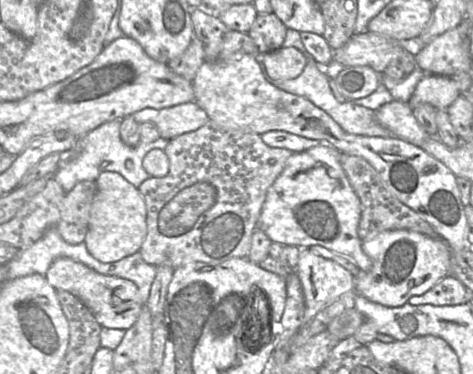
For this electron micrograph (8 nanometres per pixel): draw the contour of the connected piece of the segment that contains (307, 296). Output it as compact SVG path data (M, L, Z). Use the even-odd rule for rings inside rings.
M301 249L295 267L304 295L303 323L341 295L355 289L355 277L338 263Z

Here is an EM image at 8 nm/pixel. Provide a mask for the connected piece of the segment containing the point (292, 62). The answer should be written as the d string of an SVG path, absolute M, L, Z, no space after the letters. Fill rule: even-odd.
M281 47L266 54L263 53L262 65L265 74L274 80L289 80L301 74L309 56L297 48Z

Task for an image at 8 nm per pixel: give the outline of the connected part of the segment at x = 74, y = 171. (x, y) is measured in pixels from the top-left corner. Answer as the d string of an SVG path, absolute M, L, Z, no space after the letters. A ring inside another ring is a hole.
M112 120L80 137L76 155L62 162L50 178L55 179L65 192L69 192L79 182L95 181L102 171L110 171L122 175L128 182L138 187L150 177L142 166L145 155L153 149L164 150L167 144L167 139L159 138L154 142L140 141L136 146L127 146L120 138L120 120Z

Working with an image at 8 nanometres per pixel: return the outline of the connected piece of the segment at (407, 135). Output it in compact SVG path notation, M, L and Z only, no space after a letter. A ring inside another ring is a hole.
M393 100L375 110L375 115L378 122L396 138L414 146L421 148L422 144L431 138L419 125L408 102Z

